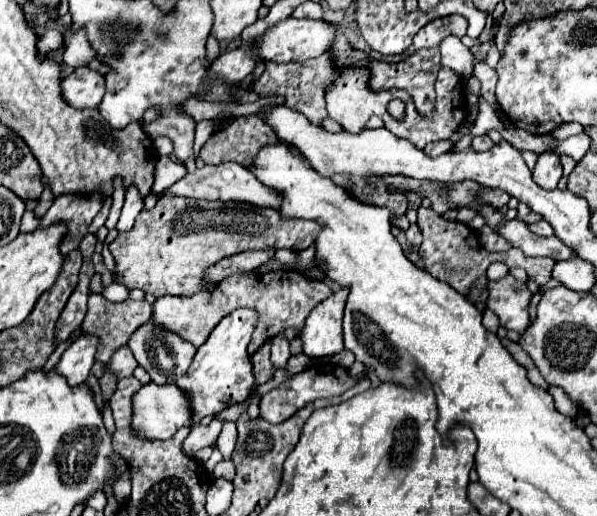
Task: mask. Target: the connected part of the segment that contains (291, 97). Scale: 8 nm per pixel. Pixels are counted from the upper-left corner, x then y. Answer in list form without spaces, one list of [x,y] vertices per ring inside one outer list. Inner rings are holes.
[[[326,52],[318,58],[304,60],[304,62],[288,62],[288,64],[278,64],[278,62],[266,62],[266,70],[260,76],[260,80],[254,82],[254,90],[258,98],[268,98],[268,96],[282,96],[284,106],[302,112],[314,126],[322,126],[322,120],[328,116],[326,112],[326,88],[334,84],[338,78],[338,68],[334,68],[334,56],[332,52]]]

